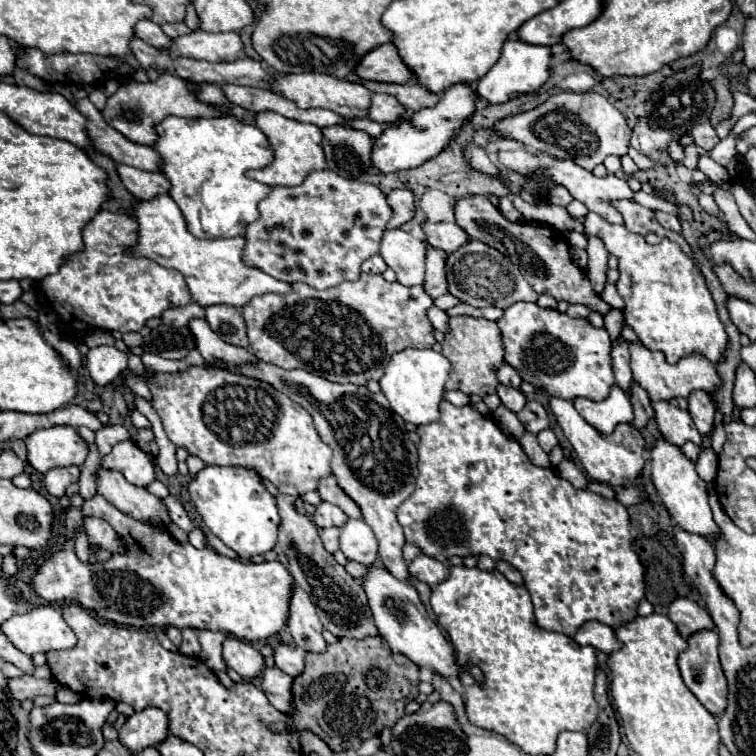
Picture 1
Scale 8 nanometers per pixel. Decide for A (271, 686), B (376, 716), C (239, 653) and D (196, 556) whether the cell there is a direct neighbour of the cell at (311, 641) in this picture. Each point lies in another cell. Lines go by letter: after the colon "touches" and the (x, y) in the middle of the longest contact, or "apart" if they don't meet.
A: apart
B: touches (316, 651)
C: apart
D: touches (288, 603)

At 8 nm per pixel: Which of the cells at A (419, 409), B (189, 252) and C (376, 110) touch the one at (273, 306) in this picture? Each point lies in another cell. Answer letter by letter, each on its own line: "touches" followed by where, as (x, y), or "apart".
A: touches (400, 351)
B: touches (268, 293)
C: apart

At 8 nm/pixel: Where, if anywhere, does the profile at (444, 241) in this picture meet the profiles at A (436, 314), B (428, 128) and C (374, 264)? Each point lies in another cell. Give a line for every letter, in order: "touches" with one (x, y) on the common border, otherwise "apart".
A: apart
B: apart
C: apart

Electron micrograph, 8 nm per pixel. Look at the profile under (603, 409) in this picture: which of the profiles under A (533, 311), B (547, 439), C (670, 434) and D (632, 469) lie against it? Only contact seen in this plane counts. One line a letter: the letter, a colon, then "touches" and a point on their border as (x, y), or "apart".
A: touches (595, 400)
B: apart
C: apart
D: touches (595, 427)

